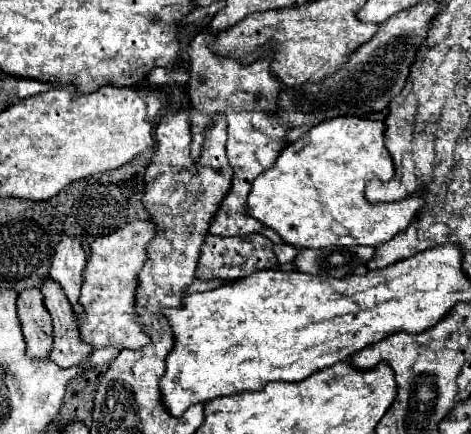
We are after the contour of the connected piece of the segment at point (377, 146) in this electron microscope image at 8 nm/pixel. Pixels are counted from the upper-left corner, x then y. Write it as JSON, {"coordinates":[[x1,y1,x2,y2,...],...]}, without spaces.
{"coordinates":[[339,117,311,127,303,141,287,145,275,165,263,171,247,197,247,215,279,233,279,237,297,249,323,247,377,247,399,231,407,229,423,207,423,197,403,199,399,203,371,205,365,199,365,183,371,179,391,179,393,162,385,149,385,123]]}

